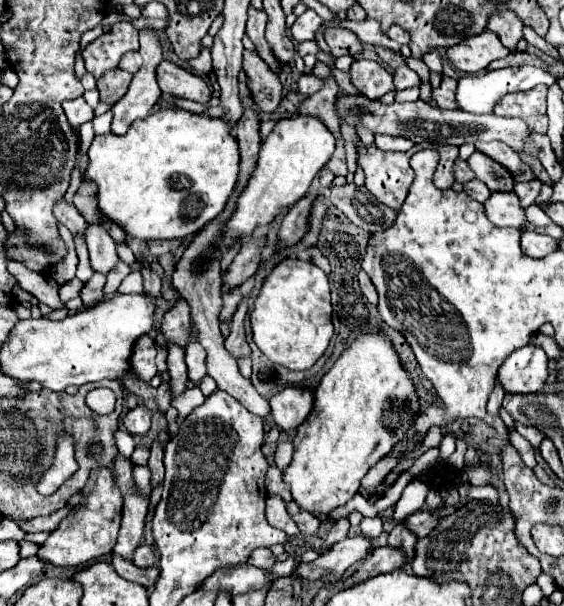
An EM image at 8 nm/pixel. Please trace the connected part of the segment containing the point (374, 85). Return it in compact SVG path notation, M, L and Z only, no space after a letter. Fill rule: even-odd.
M356 59L352 63L350 81L362 95L370 99L380 99L394 89L392 75L380 63L370 59Z

